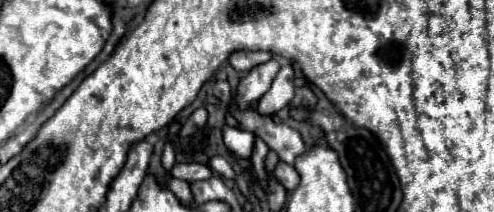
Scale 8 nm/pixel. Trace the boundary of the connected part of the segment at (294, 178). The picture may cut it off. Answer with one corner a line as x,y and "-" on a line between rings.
280,162
280,164
276,166
274,176
284,184
284,188
286,188
288,192
292,192
292,190
298,186
298,182
300,182
300,176
298,176
298,172
294,170
294,166
284,164
284,162

